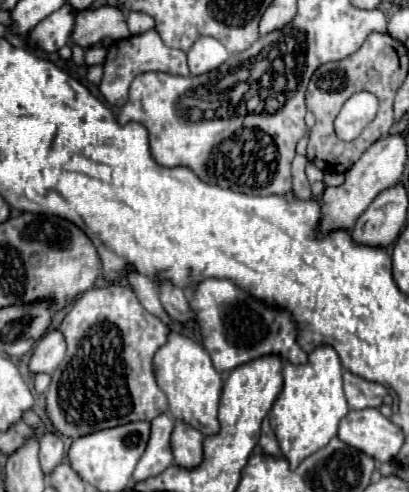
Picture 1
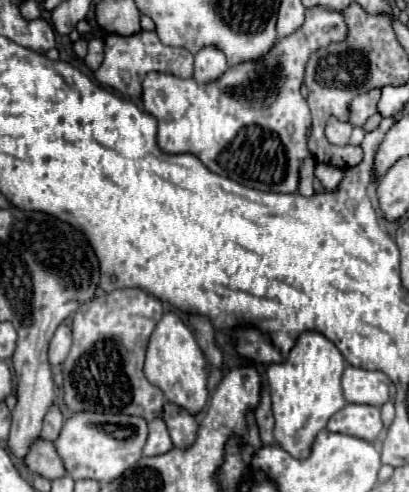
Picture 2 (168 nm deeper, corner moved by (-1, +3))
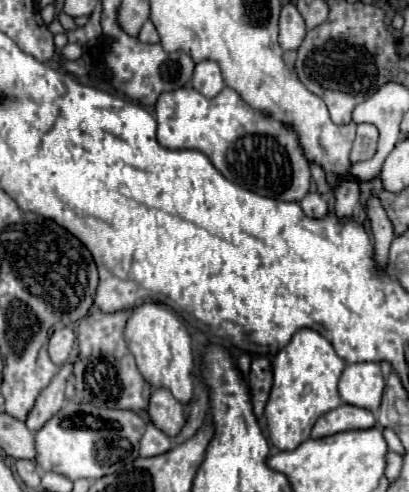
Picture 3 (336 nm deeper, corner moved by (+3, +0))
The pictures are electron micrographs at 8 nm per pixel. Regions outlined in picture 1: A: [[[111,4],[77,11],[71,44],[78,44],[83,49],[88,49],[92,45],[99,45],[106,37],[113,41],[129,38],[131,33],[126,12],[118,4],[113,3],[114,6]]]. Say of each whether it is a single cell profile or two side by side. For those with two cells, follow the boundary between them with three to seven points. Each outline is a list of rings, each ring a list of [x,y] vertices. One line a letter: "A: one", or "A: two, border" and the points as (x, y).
A: one

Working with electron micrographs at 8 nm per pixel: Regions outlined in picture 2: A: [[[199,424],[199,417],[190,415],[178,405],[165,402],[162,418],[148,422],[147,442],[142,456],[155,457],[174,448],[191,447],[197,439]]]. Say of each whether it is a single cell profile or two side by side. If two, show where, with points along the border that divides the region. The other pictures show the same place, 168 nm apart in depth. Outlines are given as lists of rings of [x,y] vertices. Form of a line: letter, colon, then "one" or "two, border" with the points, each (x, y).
A: two, border (162, 417), (168, 432), (174, 447)

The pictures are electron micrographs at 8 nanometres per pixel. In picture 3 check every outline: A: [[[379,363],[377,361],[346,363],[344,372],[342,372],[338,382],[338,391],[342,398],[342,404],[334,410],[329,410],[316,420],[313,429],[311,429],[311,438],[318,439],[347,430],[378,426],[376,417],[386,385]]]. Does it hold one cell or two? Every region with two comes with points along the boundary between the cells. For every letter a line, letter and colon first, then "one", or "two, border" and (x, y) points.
A: two, border (342, 403), (358, 405), (376, 414)

